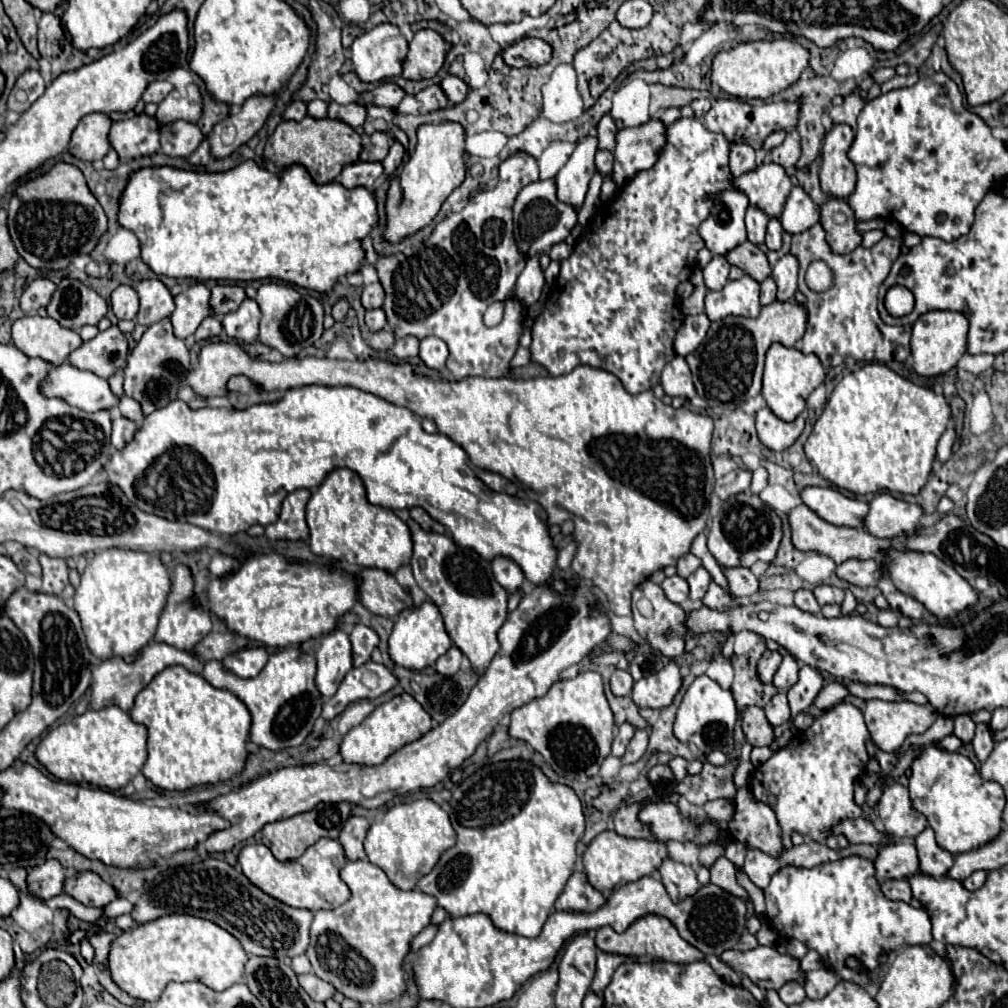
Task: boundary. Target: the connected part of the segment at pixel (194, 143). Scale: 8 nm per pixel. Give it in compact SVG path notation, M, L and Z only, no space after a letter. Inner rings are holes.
M177 120L173 124L161 126L161 150L167 156L181 156L187 158L193 150L199 148L205 136L197 128L197 124Z

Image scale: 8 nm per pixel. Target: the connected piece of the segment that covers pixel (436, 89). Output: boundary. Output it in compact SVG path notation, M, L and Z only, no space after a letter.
M427 86L423 88L419 94L415 94L417 102L419 102L419 112L425 114L425 112L433 112L433 110L439 110L439 108L445 108L447 106L447 98L441 90L441 86Z

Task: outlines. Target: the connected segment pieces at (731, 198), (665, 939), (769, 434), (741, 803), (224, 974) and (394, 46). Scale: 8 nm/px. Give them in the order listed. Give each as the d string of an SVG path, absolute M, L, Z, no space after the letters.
M725 190L715 200L709 218L699 226L699 234L713 254L725 256L731 248L747 240L743 222L747 206L749 200L739 190Z
M647 914L639 920L635 920L625 932L617 934L613 928L599 928L597 936L595 936L595 944L599 950L603 952L611 952L611 954L623 954L623 956L653 956L653 958L661 958L667 962L677 962L677 964L689 964L695 960L703 960L705 954L701 950L697 950L695 946L691 946L689 942L685 942L677 928L663 916L659 914Z
M763 408L755 414L757 418L757 434L759 440L775 452L783 452L787 450L803 432L805 428L805 420L799 416L793 422L783 422L779 420L769 408Z
M749 788L737 790L735 816L729 826L731 836L743 842L747 848L759 848L771 856L779 856L783 850L775 812L769 806L755 802Z
M169 914L117 936L109 954L109 970L117 986L129 996L157 1002L169 982L197 980L215 992L223 992L245 980L245 960L241 942L221 926L189 914Z
M379 24L357 36L351 44L353 72L363 82L381 82L401 74L407 42L393 24Z

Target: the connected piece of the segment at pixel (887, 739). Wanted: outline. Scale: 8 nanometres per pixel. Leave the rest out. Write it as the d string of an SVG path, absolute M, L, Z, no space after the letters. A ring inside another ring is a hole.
M867 700L865 706L865 724L869 728L871 740L875 742L875 746L883 752L895 752L903 740L911 734L921 734L925 732L939 716L939 712L931 706L931 704L913 704L909 700L901 700L901 702L885 702L885 700Z

